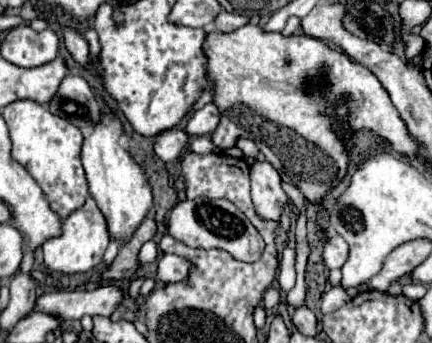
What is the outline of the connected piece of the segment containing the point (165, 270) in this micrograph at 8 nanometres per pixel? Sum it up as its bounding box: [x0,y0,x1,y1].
[157,254,191,284]

